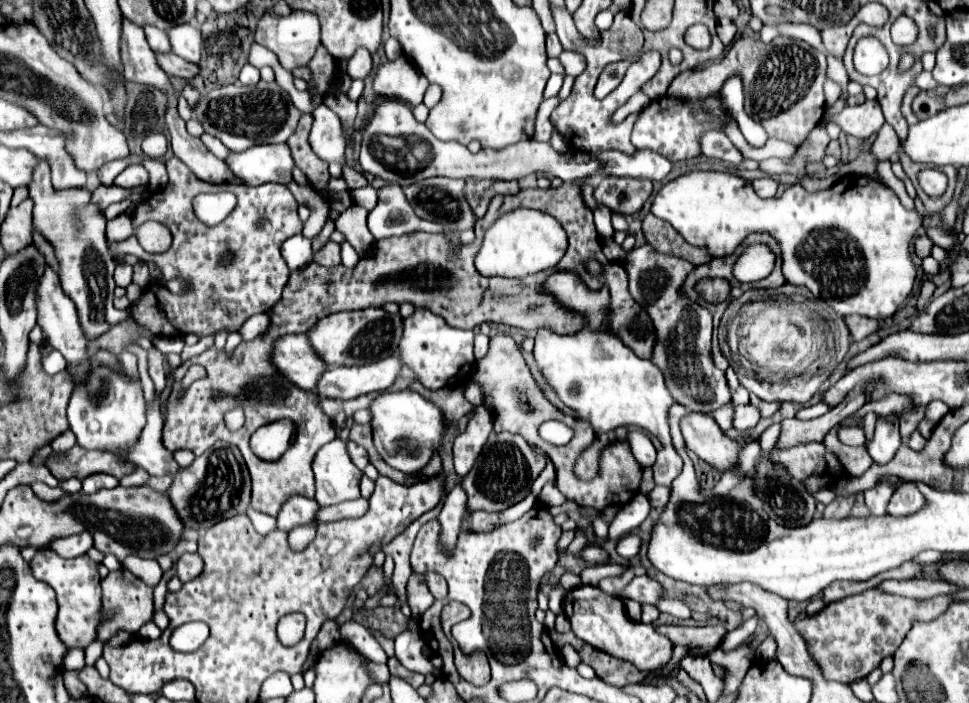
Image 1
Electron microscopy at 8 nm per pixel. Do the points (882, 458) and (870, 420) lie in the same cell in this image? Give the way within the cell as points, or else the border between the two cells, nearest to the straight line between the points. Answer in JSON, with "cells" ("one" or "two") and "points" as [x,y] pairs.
{"cells":"two","points":[[867,447],[873,440],[876,424],[879,417]]}

